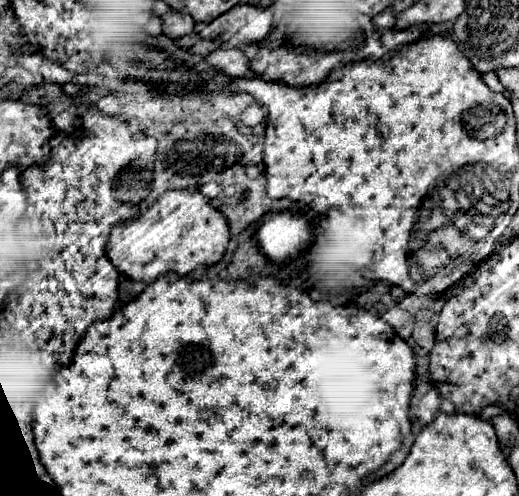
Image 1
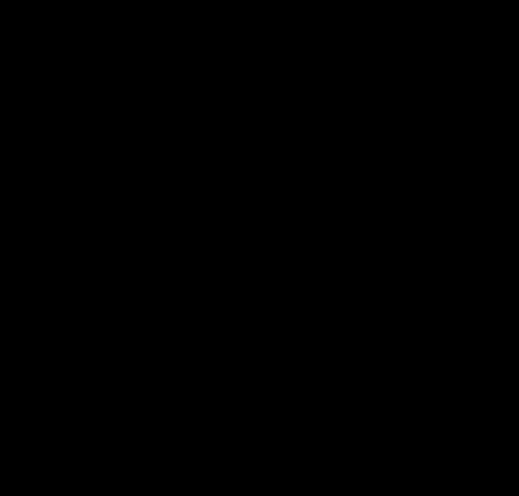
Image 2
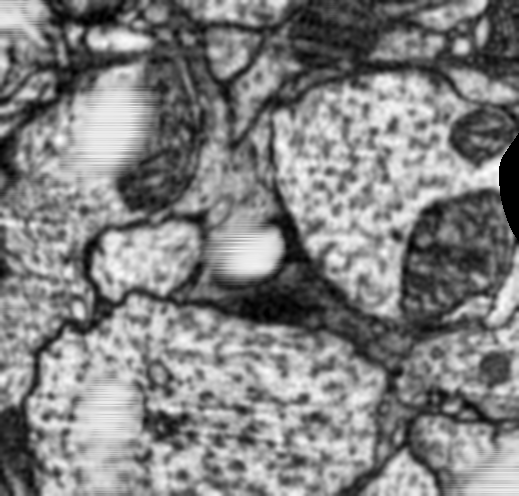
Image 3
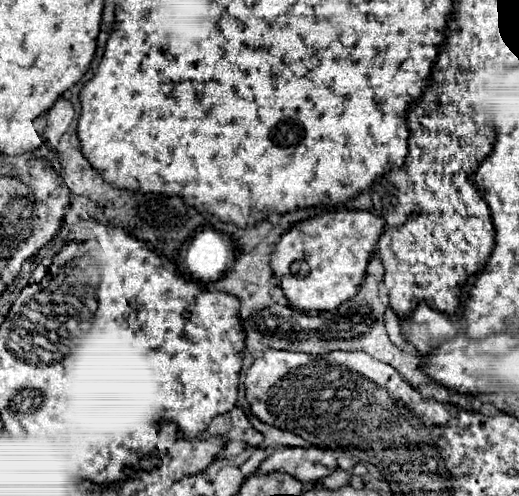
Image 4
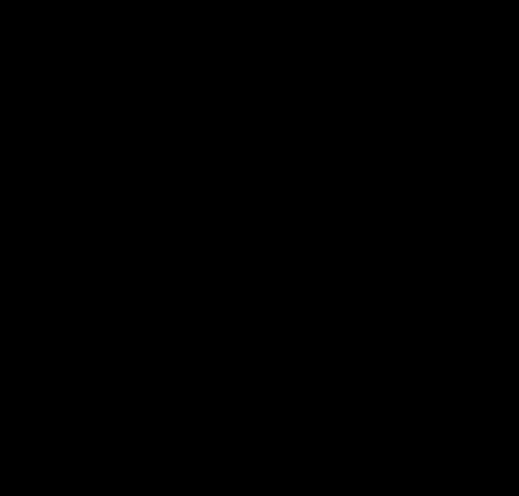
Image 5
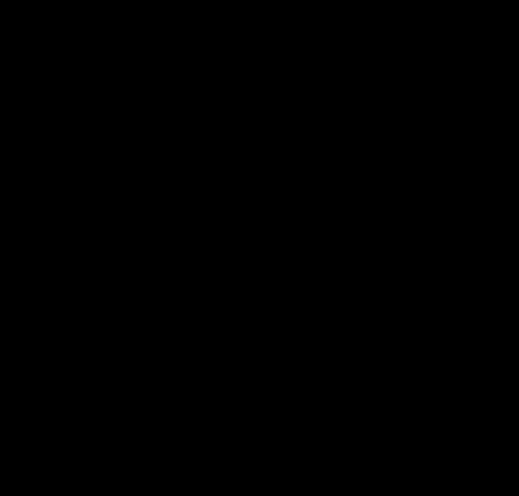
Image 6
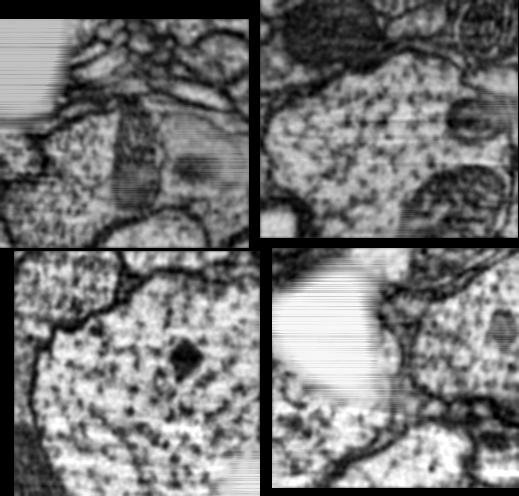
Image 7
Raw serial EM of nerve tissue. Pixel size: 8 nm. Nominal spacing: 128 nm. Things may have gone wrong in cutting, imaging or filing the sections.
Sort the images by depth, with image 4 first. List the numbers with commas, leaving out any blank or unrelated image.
4, 1, 7, 3

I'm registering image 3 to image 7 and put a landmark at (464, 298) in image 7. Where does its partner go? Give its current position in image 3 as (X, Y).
(459, 336)

